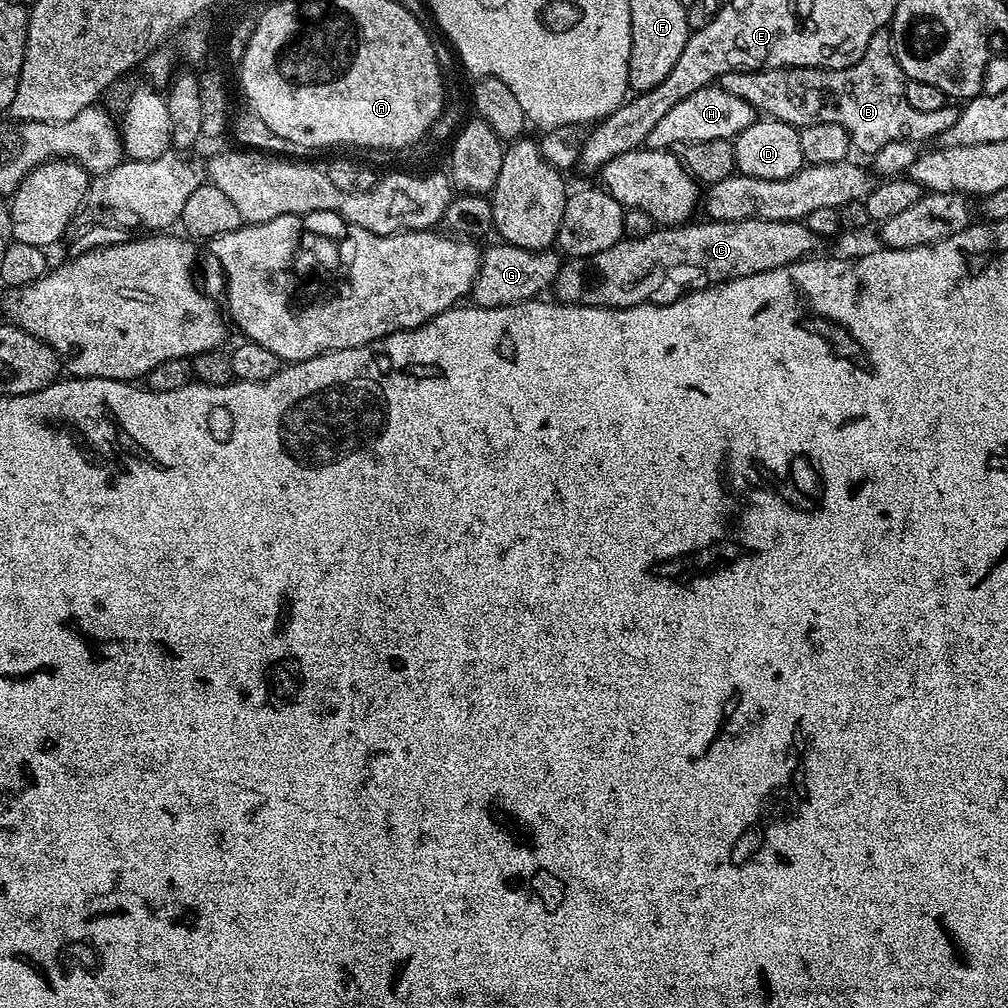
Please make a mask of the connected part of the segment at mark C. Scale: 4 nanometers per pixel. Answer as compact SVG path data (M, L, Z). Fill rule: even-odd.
M714 220L708 224L677 224L656 226L644 236L629 236L618 241L610 250L602 250L588 258L568 258L561 263L554 285L555 299L566 304L589 304L595 308L629 308L653 299L659 288L664 288L668 280L672 284L688 284L689 289L710 288L726 280L736 280L740 276L758 274L766 270L781 268L813 255L818 237L812 233L807 223L798 220Z

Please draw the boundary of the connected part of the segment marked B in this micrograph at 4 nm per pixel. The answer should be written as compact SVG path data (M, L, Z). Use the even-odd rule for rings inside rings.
M888 28L877 30L874 38L870 38L870 46L866 46L862 58L849 68L767 68L765 72L726 72L718 80L719 87L734 94L736 98L742 98L751 108L756 109L765 117L792 124L798 130L808 128L811 124L842 126L848 131L851 147L865 154L882 150L886 142L935 141L943 132L950 130L954 122L958 122L960 108L956 106L953 108L945 106L929 112L914 110L914 106L906 102L905 83L906 77L900 68L892 45L892 33Z

